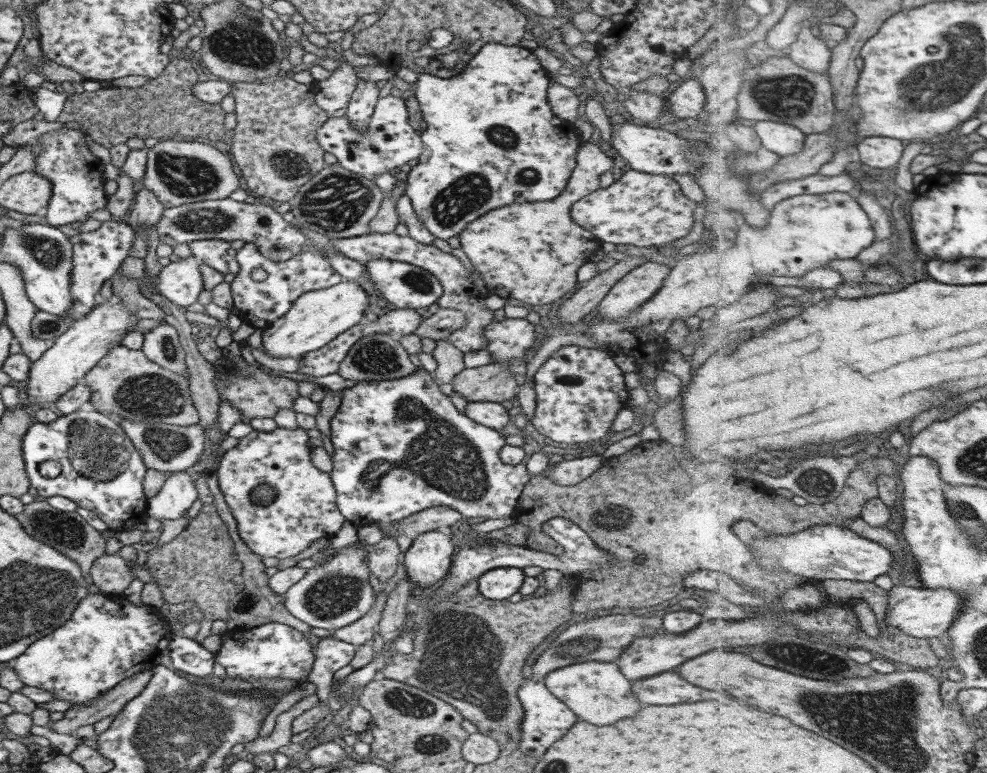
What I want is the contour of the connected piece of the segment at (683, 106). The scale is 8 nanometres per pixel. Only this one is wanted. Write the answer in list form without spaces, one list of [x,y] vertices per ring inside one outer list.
[[[697,78],[684,81],[670,94],[667,105],[668,119],[701,118],[705,105],[702,83]]]

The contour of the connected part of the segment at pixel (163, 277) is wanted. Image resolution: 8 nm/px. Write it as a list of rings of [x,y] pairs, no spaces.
[[[194,256],[164,266],[156,278],[156,292],[178,306],[190,306],[199,299],[203,279],[200,260]]]

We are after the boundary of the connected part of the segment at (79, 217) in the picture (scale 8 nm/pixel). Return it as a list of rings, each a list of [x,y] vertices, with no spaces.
[[[63,127],[37,137],[37,155],[34,171],[47,178],[52,185],[52,198],[47,206],[46,220],[48,225],[68,229],[73,222],[90,220],[89,214],[106,208],[108,197],[104,192],[105,165],[90,151],[85,144],[85,128],[73,129]]]

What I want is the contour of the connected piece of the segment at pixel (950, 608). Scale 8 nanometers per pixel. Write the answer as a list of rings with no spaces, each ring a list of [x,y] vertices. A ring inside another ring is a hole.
[[[896,583],[890,591],[888,606],[886,619],[889,624],[919,639],[932,639],[951,630],[967,607],[967,600],[953,588],[914,588]]]

